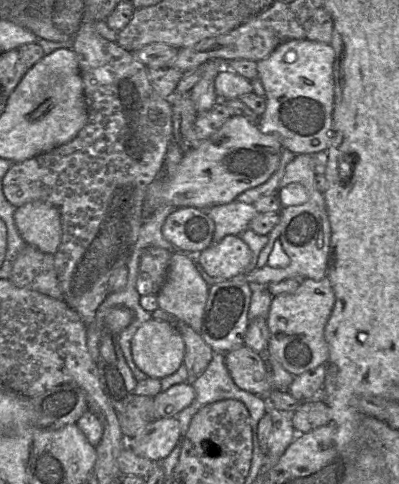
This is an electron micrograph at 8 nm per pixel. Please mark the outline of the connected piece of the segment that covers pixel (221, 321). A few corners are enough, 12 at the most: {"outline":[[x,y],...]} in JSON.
{"outline":[[210,286],[200,334],[214,352],[244,345],[252,289]]}

